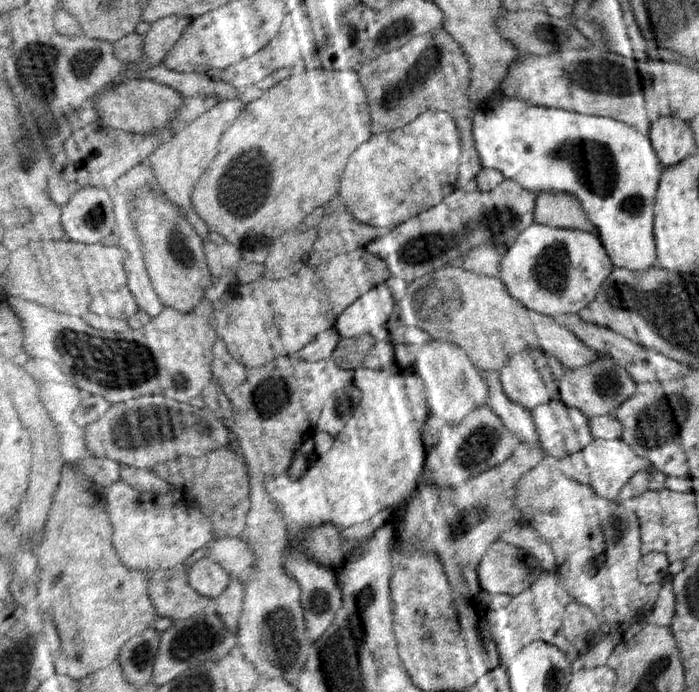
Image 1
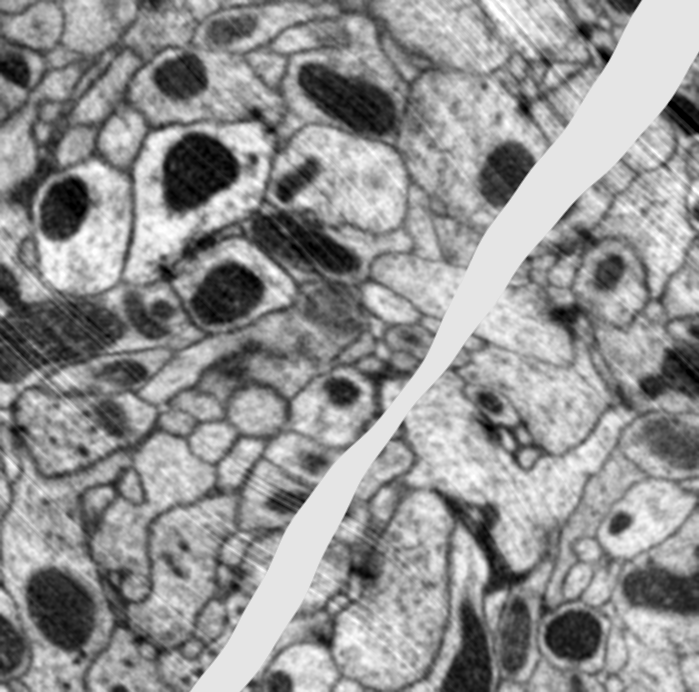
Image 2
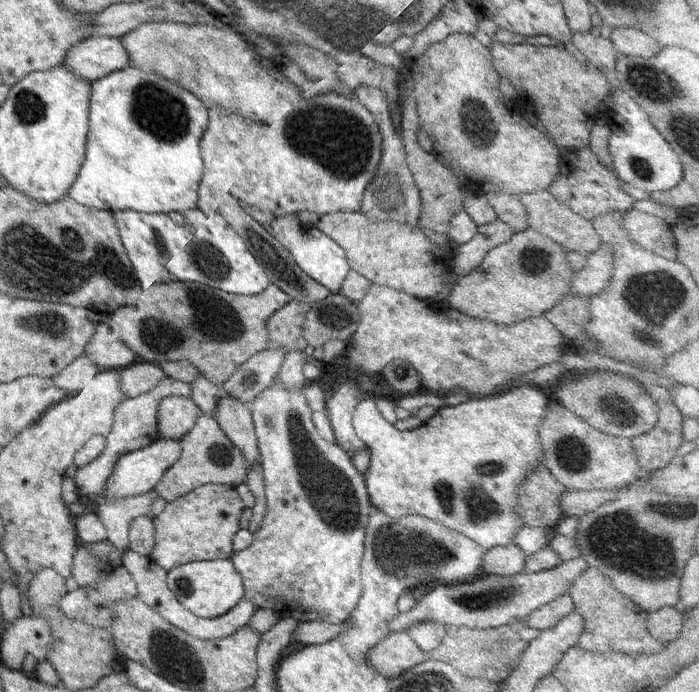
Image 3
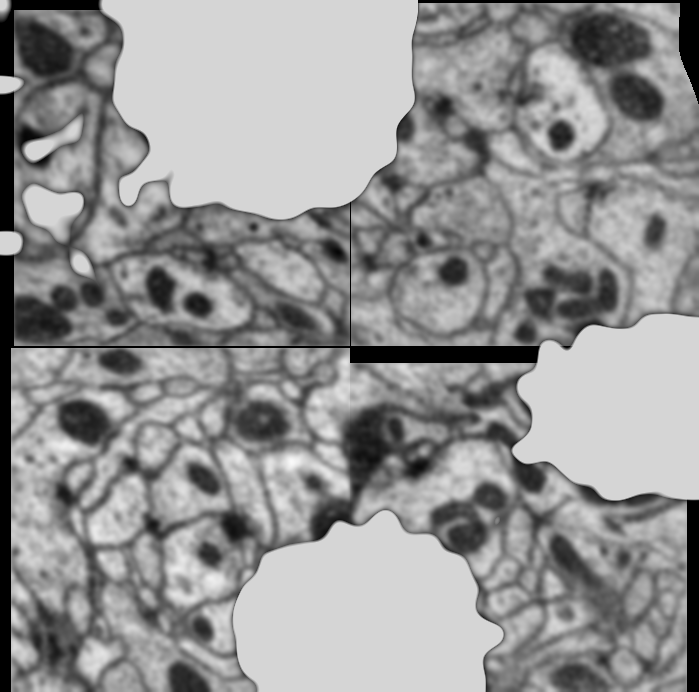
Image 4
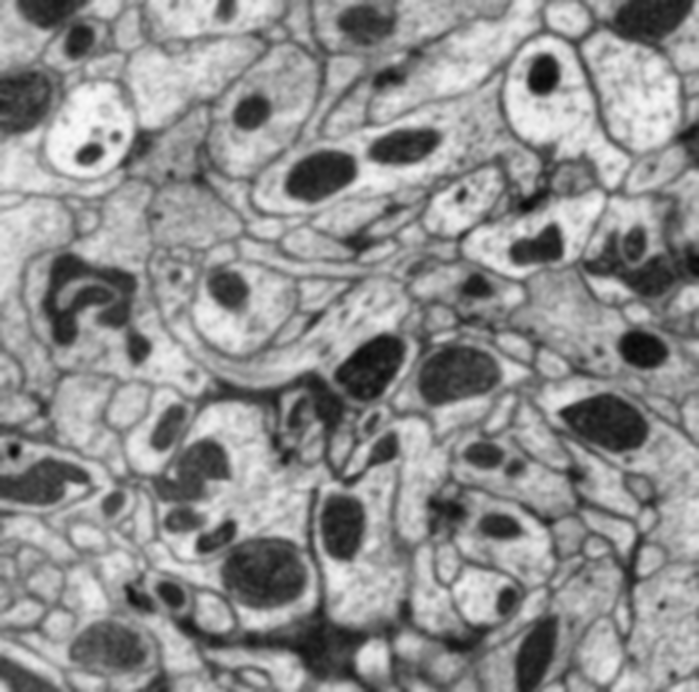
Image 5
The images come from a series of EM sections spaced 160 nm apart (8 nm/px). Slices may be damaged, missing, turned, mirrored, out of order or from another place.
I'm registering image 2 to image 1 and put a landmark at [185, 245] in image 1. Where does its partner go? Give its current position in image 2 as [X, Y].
[610, 247]

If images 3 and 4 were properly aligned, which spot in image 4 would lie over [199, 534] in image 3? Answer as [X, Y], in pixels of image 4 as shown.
[209, 573]

